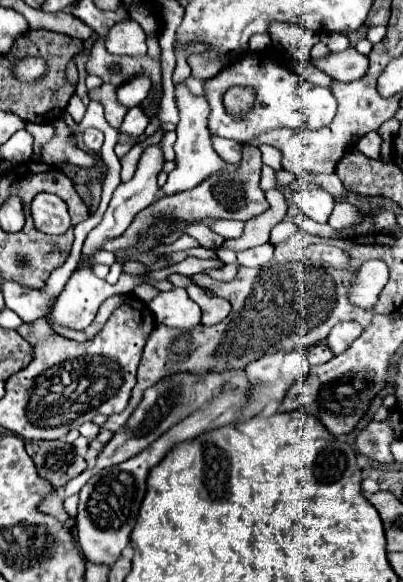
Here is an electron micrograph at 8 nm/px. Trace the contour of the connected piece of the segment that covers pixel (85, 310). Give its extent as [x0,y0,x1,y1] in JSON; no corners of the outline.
[48,265,140,329]

